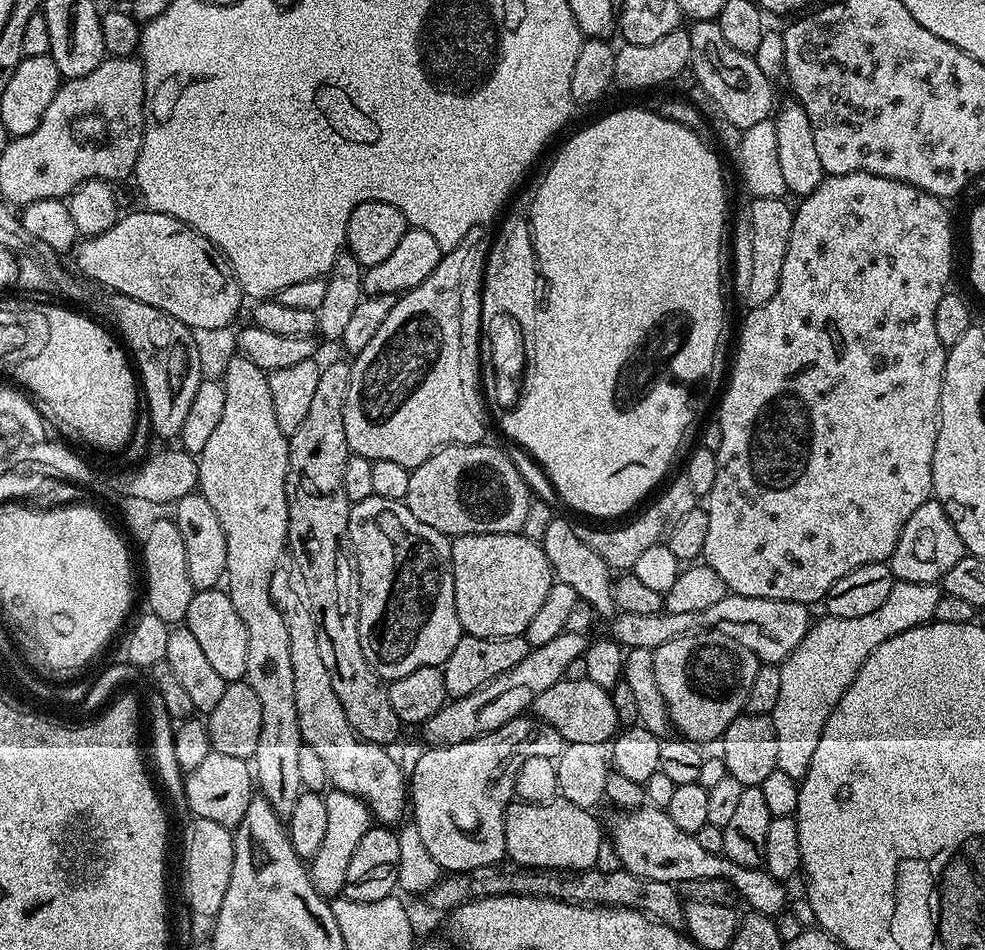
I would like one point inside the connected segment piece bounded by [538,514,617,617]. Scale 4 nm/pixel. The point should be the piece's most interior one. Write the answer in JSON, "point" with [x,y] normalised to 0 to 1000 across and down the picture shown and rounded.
{"point":[582,593]}

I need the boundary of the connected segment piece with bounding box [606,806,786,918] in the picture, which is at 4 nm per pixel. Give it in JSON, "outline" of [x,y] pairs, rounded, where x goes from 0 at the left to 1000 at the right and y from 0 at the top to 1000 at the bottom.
{"outline":[[[651,848],[629,853],[624,857],[626,859],[617,869],[615,867],[615,880],[616,883],[617,880],[621,883],[621,893],[629,904],[628,913],[632,917],[683,933],[701,928],[703,925],[737,925],[747,935],[748,944],[760,952],[758,955],[762,959],[785,966],[797,959],[797,932],[793,927],[787,926],[775,913],[749,912],[732,898],[714,894],[706,878],[688,874],[688,869],[680,865],[675,852]]]}

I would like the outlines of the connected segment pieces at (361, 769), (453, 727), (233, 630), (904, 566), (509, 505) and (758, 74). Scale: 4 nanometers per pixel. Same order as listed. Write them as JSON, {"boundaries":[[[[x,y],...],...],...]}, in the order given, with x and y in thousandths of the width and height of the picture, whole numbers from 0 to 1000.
{"boundaries":[[[[288,587],[281,593],[278,604],[274,608],[274,625],[278,638],[282,638],[282,646],[290,655],[290,668],[294,674],[294,702],[298,705],[298,743],[303,747],[303,768],[308,782],[319,787],[323,798],[327,798],[327,806],[331,806],[333,824],[338,831],[363,839],[377,855],[377,862],[386,869],[400,869],[414,851],[414,819],[410,809],[394,793],[395,788],[388,783],[377,783],[366,779],[355,764],[343,733],[339,731],[339,722],[335,722],[335,709],[327,697],[327,687],[323,684],[323,659],[319,659],[319,646],[315,646],[315,629],[309,618],[311,608],[307,608],[307,600],[303,592]]],[[[573,664],[566,667],[566,672],[554,676],[554,680],[537,684],[534,693],[526,697],[526,701],[503,712],[493,722],[481,726],[481,731],[456,736],[451,745],[445,747],[445,752],[441,752],[441,756],[428,763],[428,771],[435,778],[434,782],[446,785],[480,779],[489,773],[506,768],[506,764],[514,764],[514,760],[523,758],[525,754],[533,753],[546,735],[546,731],[558,726],[562,718],[574,715],[575,703],[579,697],[592,692],[595,681],[593,672],[593,665]]],[[[226,618],[205,619],[196,622],[193,629],[193,642],[189,642],[186,656],[197,667],[216,705],[229,718],[244,718],[250,713],[250,684],[254,681],[254,672],[250,667],[250,655],[242,651],[238,634],[234,634]]],[[[944,524],[932,533],[932,537],[924,541],[924,549],[916,554],[912,575],[904,586],[904,597],[910,611],[949,615],[957,612],[960,600],[964,600],[964,596],[969,596],[969,592],[976,589],[980,583],[977,566],[973,566],[973,558],[969,558],[960,537],[950,525]]],[[[495,465],[459,467],[441,477],[416,496],[416,516],[410,529],[416,541],[450,564],[473,562],[527,561],[534,549],[542,522],[515,475],[507,476]]],[[[709,21],[698,29],[701,36],[701,57],[703,66],[701,76],[707,79],[706,87],[711,89],[729,109],[729,115],[745,133],[756,136],[769,128],[781,125],[786,118],[784,109],[784,88],[780,80],[766,67],[758,55],[745,53],[741,44],[733,37],[733,32],[726,21]]]]}

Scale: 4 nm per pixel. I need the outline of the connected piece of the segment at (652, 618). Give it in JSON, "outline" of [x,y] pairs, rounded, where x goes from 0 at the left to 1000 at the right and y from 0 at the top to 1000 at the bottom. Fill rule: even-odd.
{"outline":[[[740,625],[733,629],[733,634],[717,642],[709,642],[705,646],[684,646],[674,642],[664,646],[629,644],[624,649],[626,653],[623,673],[635,683],[661,682],[665,684],[684,672],[697,669],[699,665],[734,663],[741,672],[745,672],[745,676],[757,680],[757,684],[764,686],[773,699],[791,701],[808,683],[810,676],[814,676],[814,672],[820,665],[822,660],[820,644],[822,644],[821,637],[810,634]]]}

